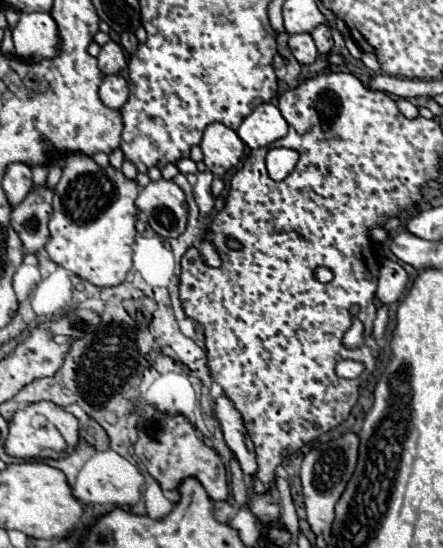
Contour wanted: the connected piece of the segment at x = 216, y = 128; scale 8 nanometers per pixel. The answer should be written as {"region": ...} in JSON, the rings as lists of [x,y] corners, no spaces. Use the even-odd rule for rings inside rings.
{"region":[[[210,124],[202,138],[204,164],[214,176],[224,176],[230,168],[238,164],[244,154],[244,144],[238,134],[224,124]]]}

